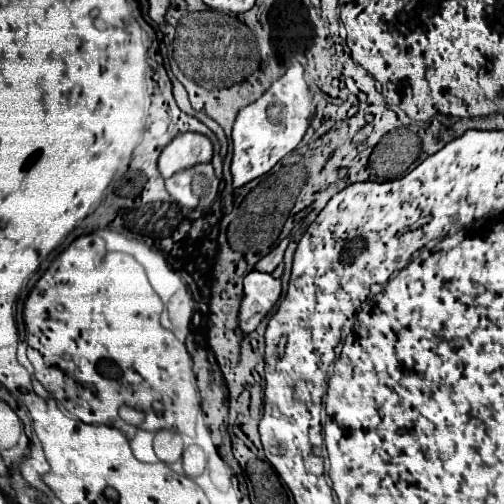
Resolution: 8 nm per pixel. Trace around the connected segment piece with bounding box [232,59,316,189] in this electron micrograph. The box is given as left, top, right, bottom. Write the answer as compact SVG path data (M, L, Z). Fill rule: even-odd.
M292 59L290 69L278 81L274 81L258 101L244 107L236 115L236 123L232 129L234 189L240 189L246 183L262 177L286 155L290 155L302 143L314 113L316 113L316 103L304 79L304 67L300 65L300 61Z

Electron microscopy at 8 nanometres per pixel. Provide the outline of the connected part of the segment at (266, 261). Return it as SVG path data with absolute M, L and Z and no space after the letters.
M284 239L284 241L282 241L278 247L274 247L266 257L262 257L262 259L254 265L254 269L258 269L258 271L266 271L266 273L272 273L272 271L276 269L276 265L282 261L286 247L288 247L288 239Z

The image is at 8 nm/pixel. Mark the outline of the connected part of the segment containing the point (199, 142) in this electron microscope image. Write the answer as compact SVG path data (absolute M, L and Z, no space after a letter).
M190 131L178 133L158 157L158 171L166 179L178 173L182 167L204 163L206 159L212 159L212 143L206 135Z

